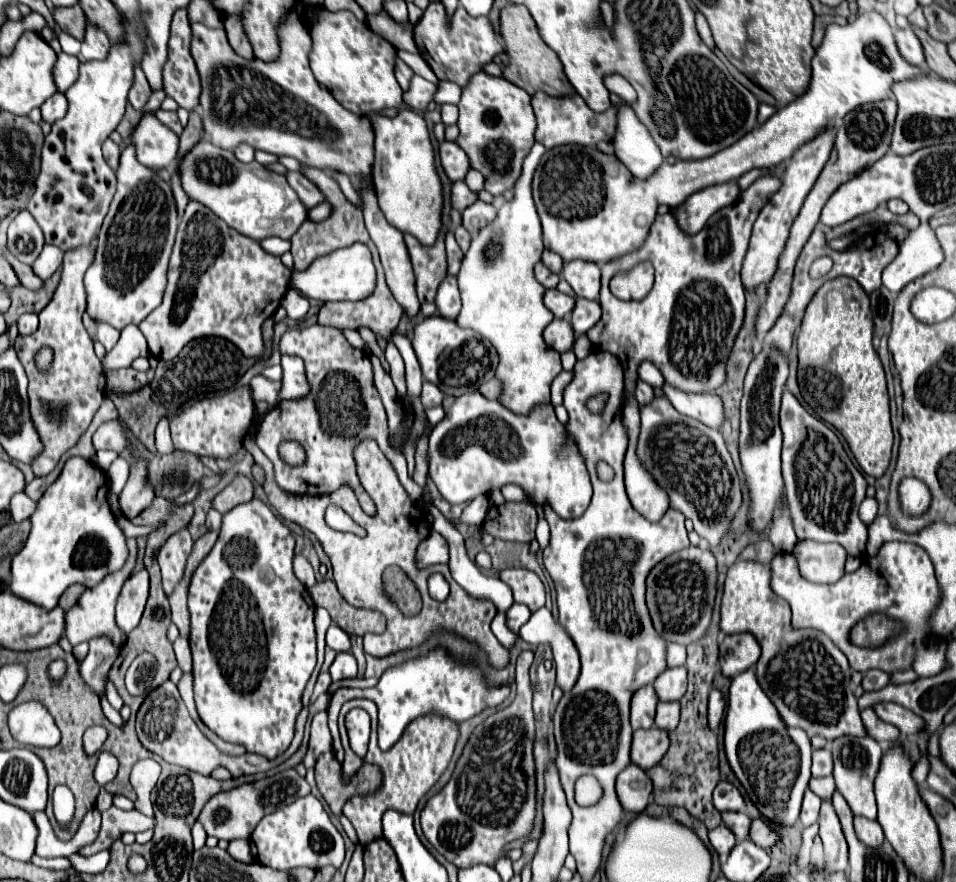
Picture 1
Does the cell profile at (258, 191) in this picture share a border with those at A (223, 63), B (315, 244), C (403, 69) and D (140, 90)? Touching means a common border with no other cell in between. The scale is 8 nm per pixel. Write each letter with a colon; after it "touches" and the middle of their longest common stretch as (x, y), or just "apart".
A: touches (218, 145)
B: touches (299, 227)
C: apart
D: apart

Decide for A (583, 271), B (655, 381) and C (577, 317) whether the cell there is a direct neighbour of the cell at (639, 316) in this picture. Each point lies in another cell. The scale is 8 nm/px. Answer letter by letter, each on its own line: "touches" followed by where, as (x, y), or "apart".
A: touches (600, 280)
B: touches (653, 365)
C: touches (597, 322)

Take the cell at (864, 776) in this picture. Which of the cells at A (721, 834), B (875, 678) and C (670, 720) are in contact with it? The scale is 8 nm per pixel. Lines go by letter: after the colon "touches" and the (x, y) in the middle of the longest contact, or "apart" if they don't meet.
A: apart
B: apart
C: apart

